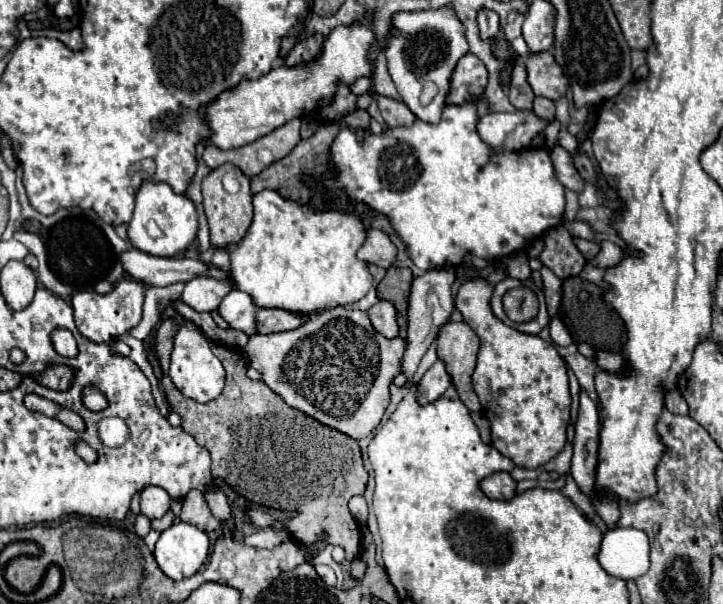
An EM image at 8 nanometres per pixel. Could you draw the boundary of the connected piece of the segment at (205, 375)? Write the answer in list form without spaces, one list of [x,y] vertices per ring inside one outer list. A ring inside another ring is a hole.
[[[175,301],[167,303],[167,307],[161,313],[161,319],[173,319],[177,323],[177,335],[175,335],[175,341],[173,341],[173,375],[171,375],[175,387],[185,397],[195,399],[199,403],[213,401],[223,391],[225,371],[223,371],[221,361],[211,353],[207,335],[203,333],[203,329],[197,323],[185,319],[181,313],[175,311]]]

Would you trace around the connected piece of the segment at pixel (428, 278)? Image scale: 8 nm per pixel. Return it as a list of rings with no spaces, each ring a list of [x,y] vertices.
[[[443,267],[443,269],[431,269],[421,277],[413,279],[411,285],[411,297],[409,297],[409,327],[407,327],[407,351],[403,355],[403,373],[407,381],[413,377],[423,353],[427,347],[435,341],[439,329],[449,321],[453,313],[453,295],[451,295],[451,283],[455,281],[455,269]]]

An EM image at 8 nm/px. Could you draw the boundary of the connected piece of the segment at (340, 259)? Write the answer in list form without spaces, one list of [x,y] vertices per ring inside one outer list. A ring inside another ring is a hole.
[[[273,189],[259,191],[253,197],[253,207],[253,223],[247,235],[237,243],[237,247],[229,249],[229,255],[235,287],[249,293],[257,307],[279,307],[303,315],[313,315],[337,305],[359,301],[371,289],[373,277],[369,273],[369,263],[357,257],[357,251],[367,239],[367,231],[363,221],[355,213],[347,213],[341,209],[317,211],[305,203],[285,199],[279,191]]]

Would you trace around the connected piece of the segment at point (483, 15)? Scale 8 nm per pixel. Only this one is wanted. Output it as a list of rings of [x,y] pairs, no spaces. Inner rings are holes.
[[[481,9],[479,15],[477,15],[477,23],[479,23],[479,29],[481,29],[481,37],[483,39],[495,37],[499,33],[499,15],[495,11]]]

